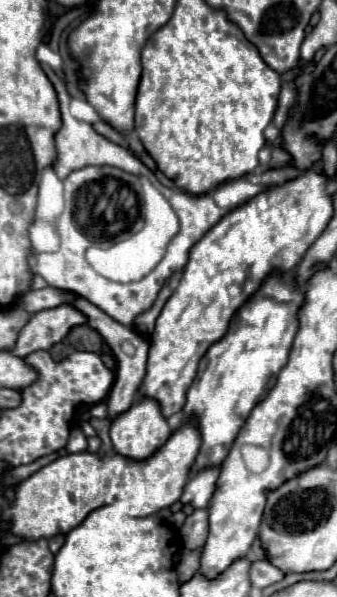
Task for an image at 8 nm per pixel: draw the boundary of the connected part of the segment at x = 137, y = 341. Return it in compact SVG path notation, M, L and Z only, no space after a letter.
M77 298L77 300L73 302L73 306L77 306L77 308L87 316L89 326L95 328L95 330L103 336L103 340L109 344L109 348L113 350L113 354L115 354L115 358L117 358L117 380L115 380L115 384L113 384L113 388L111 388L111 394L109 394L109 398L107 398L109 418L115 418L115 416L119 416L121 412L125 412L125 410L135 402L135 398L137 398L137 394L139 394L139 386L141 386L141 382L143 382L143 378L145 378L145 364L147 364L149 346L151 346L149 336L143 336L143 334L139 334L135 328L129 328L129 326L119 324L117 320L109 318L103 310L99 310L97 306L93 306L93 304L87 302L85 298Z

